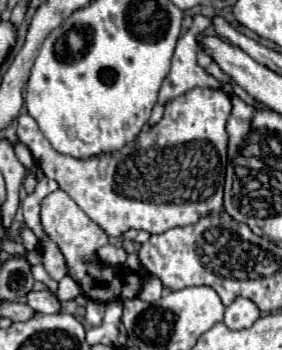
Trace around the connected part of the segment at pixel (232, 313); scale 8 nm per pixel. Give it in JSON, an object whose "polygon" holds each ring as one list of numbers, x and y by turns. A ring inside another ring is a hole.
{"polygon":[[246,298,234,300,234,304,230,304,224,312,224,324,230,330,250,328,258,318,260,318,258,306,252,300,246,300]]}

